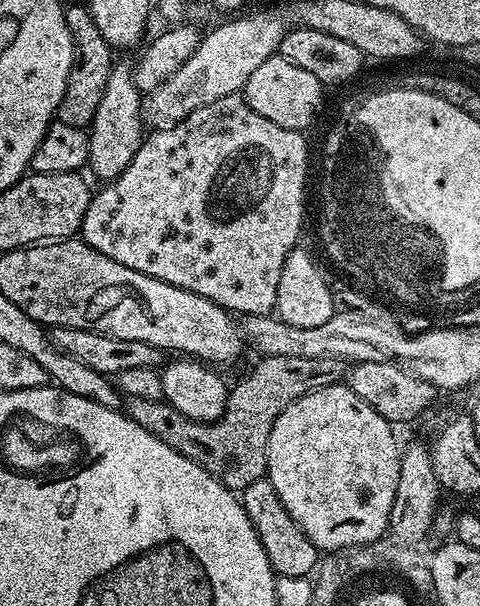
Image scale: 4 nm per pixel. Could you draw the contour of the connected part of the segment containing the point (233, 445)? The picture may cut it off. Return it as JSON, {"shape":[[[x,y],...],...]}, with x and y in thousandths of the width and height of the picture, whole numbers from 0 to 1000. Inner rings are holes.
{"shape":[[[552,587],[535,596],[535,601],[492,635],[485,632],[477,639],[471,677],[450,693],[413,696],[388,690],[379,677],[363,677],[363,670],[354,670],[344,658],[315,660],[271,653],[256,662],[256,678],[273,693],[288,696],[296,710],[313,710],[313,716],[321,716],[329,729],[346,729],[354,743],[371,743],[371,749],[396,756],[396,762],[413,762],[413,769],[427,772],[446,789],[454,789],[454,795],[463,795],[485,812],[506,814],[508,805],[521,802],[521,795],[538,795],[556,787],[563,710],[571,710],[571,696],[579,696],[579,683],[588,683],[588,677],[596,677],[604,663],[621,663],[621,657],[665,640],[710,632],[721,620],[719,596],[706,594],[702,587],[673,587],[671,591]]]}

